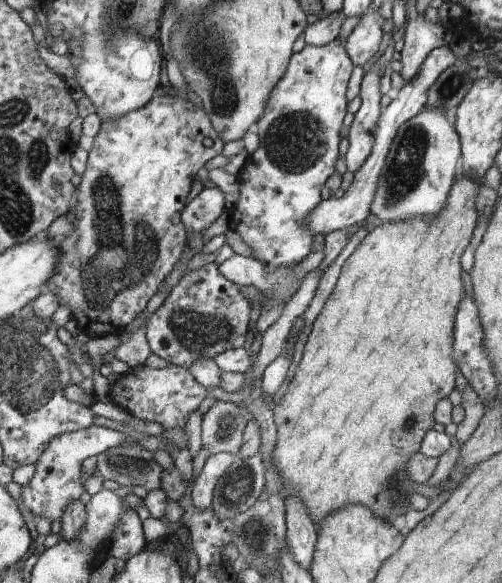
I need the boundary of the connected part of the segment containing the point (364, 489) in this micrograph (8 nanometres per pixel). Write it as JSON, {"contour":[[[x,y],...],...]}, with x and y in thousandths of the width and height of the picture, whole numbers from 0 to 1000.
{"contour":[[[920,292],[910,304],[892,340],[892,350],[880,357],[880,364],[867,374],[817,374],[817,377],[765,381],[737,395],[713,420],[713,425],[693,441],[681,458],[681,467],[653,518],[645,523],[637,542],[622,561],[616,581],[608,590],[608,602],[574,669],[554,691],[548,703],[548,727],[552,729],[554,762],[544,775],[544,787],[556,813],[564,818],[564,830],[586,834],[584,851],[602,854],[610,871],[618,875],[625,895],[637,901],[653,882],[665,875],[677,877],[693,864],[725,864],[741,871],[749,885],[757,885],[765,895],[785,895],[793,885],[809,882],[817,873],[815,858],[825,844],[825,827],[813,813],[813,789],[839,775],[841,758],[849,744],[869,731],[867,703],[873,690],[892,683],[896,672],[908,666],[912,652],[912,628],[906,611],[900,611],[904,597],[904,566],[912,533],[924,515],[924,487],[920,487],[920,436],[928,432],[940,401],[952,388],[950,365],[952,336],[956,336],[958,309],[948,302],[930,302]]]}

